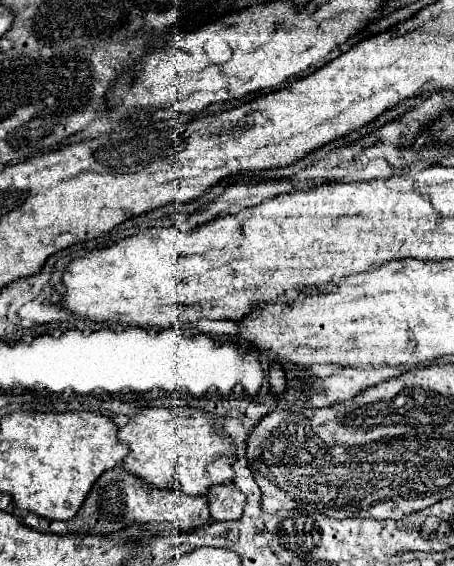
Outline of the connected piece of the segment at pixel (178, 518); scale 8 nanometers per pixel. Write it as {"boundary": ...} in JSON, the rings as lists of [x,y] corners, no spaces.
{"boundary":[[[120,466],[104,472],[98,482],[94,482],[90,494],[86,496],[82,508],[70,522],[52,522],[46,518],[40,518],[36,514],[26,514],[24,524],[30,528],[36,528],[38,532],[54,532],[54,534],[110,534],[118,532],[126,526],[146,524],[150,532],[154,534],[166,534],[166,532],[188,532],[194,528],[200,528],[208,524],[210,514],[208,511],[208,499],[206,496],[190,496],[182,494],[178,490],[160,490],[150,488],[144,480],[124,472]]]}

